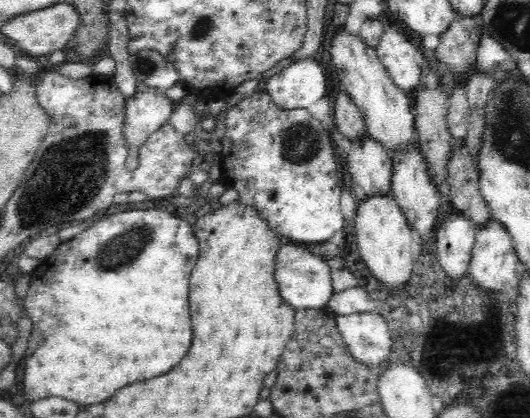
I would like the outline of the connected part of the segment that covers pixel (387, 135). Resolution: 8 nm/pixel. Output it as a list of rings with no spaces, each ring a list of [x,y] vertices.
[[[345,25],[341,27],[331,38],[328,51],[331,63],[337,69],[341,89],[347,92],[361,112],[366,132],[389,152],[411,147],[411,141],[417,140],[417,137],[413,127],[413,115],[409,112],[407,93],[394,84],[376,50],[368,47],[361,36],[350,35]]]

